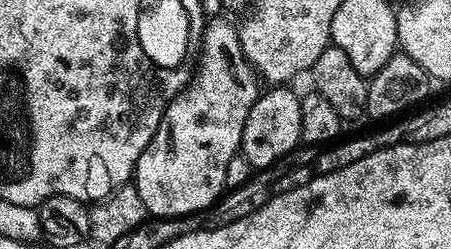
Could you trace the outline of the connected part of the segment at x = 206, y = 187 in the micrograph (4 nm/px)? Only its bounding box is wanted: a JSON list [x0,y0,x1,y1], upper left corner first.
[133,21,261,218]

